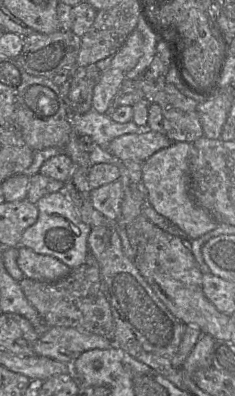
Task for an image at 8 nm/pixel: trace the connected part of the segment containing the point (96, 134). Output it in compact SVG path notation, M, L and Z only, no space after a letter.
M93 108L85 114L74 114L74 120L70 120L70 125L75 133L91 137L105 151L108 151L113 139L141 131L133 121L117 123L109 114L98 113Z

